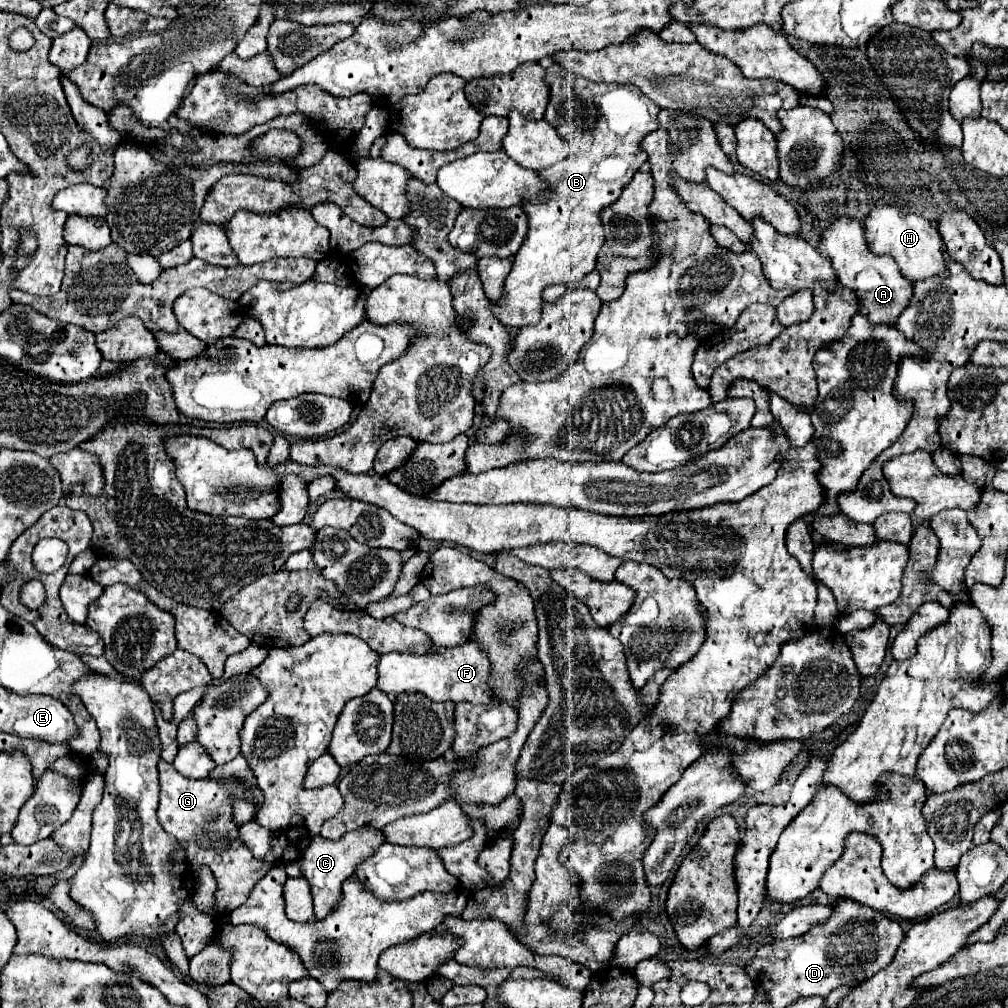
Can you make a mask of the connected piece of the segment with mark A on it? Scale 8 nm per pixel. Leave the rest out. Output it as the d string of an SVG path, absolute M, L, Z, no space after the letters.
M839 216L831 224L833 226L829 226L829 230L825 230L821 236L819 252L831 260L839 284L851 288L857 294L859 308L869 316L873 324L895 326L913 296L913 284L899 274L899 268L891 256L877 256L871 252L863 226L855 218Z

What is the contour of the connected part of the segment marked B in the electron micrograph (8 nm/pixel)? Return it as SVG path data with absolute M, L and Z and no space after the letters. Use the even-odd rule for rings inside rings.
M559 64L547 68L547 82L551 100L543 120L559 132L573 152L565 160L537 172L549 194L545 202L521 202L529 218L529 236L515 254L513 270L505 280L503 304L491 304L493 314L505 326L515 328L541 320L543 288L581 282L583 276L595 270L597 254L605 244L599 214L619 198L623 186L647 160L639 144L649 132L659 128L655 124L659 106L633 86L587 82ZM621 98L625 98L625 106L621 106Z

